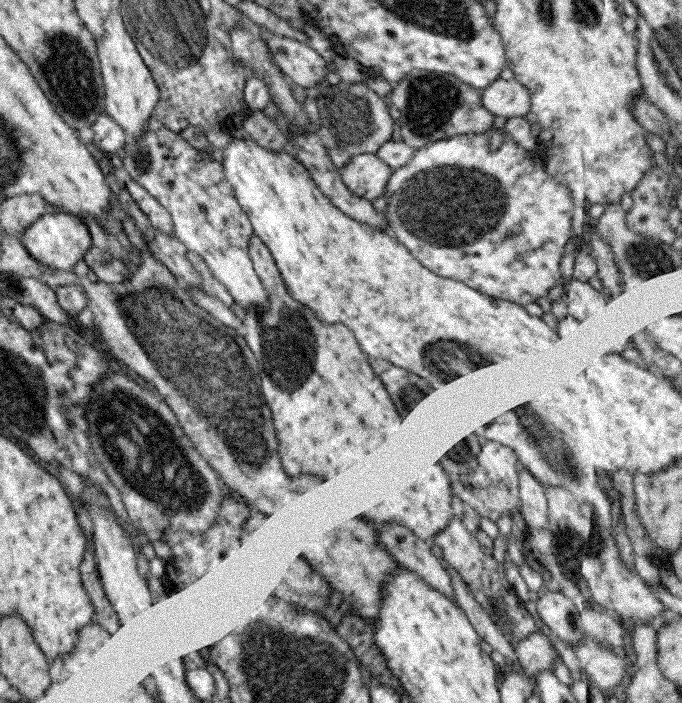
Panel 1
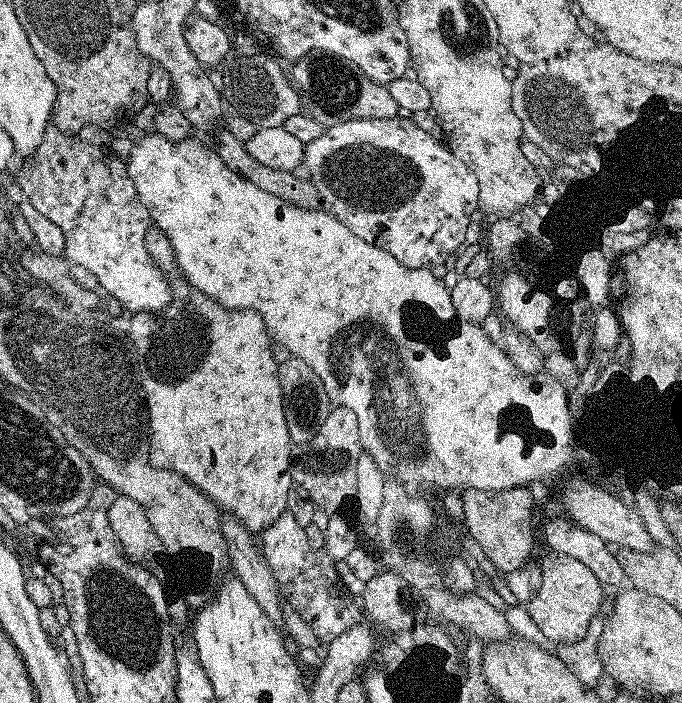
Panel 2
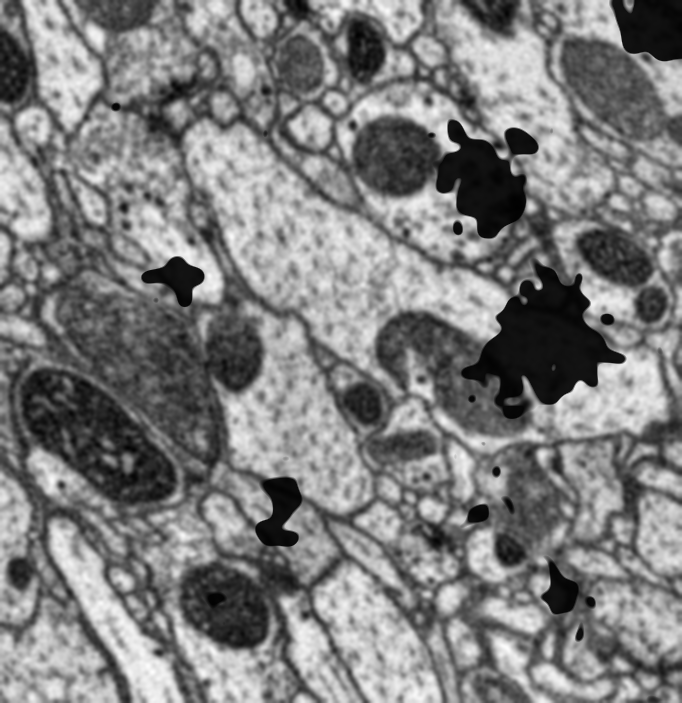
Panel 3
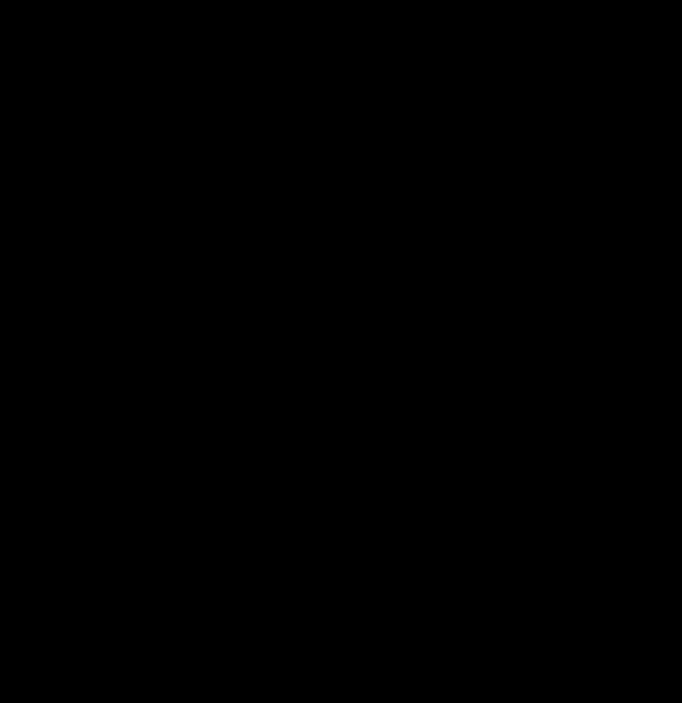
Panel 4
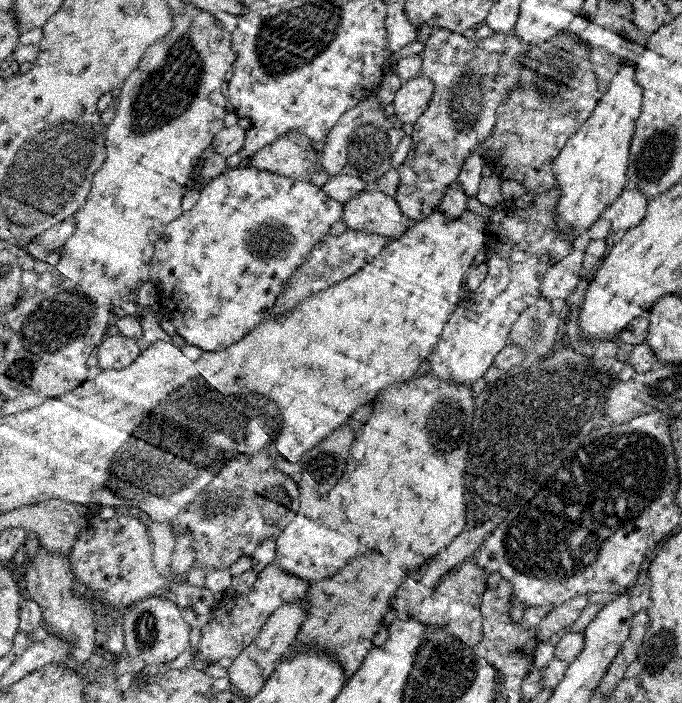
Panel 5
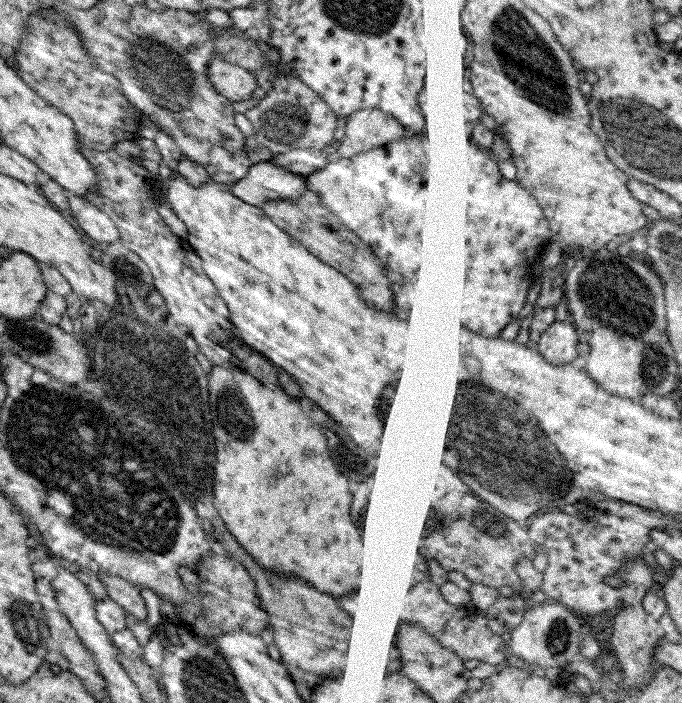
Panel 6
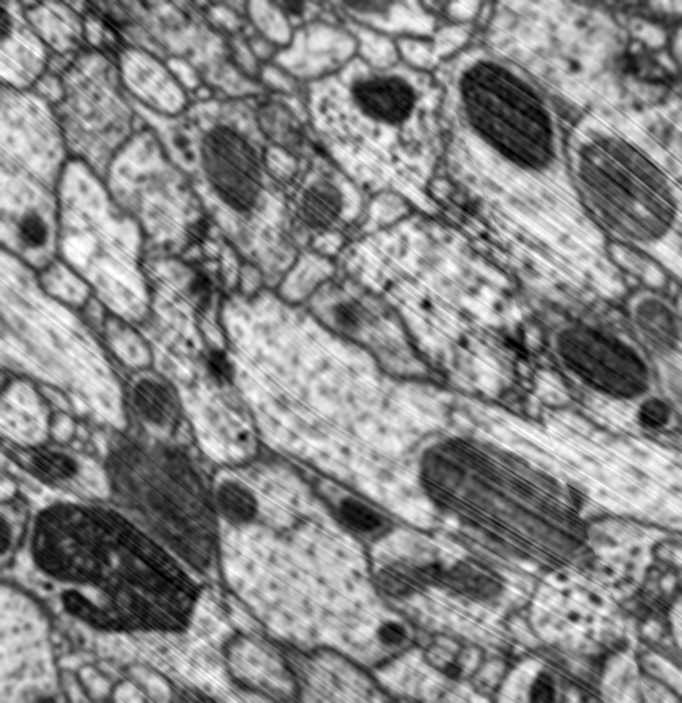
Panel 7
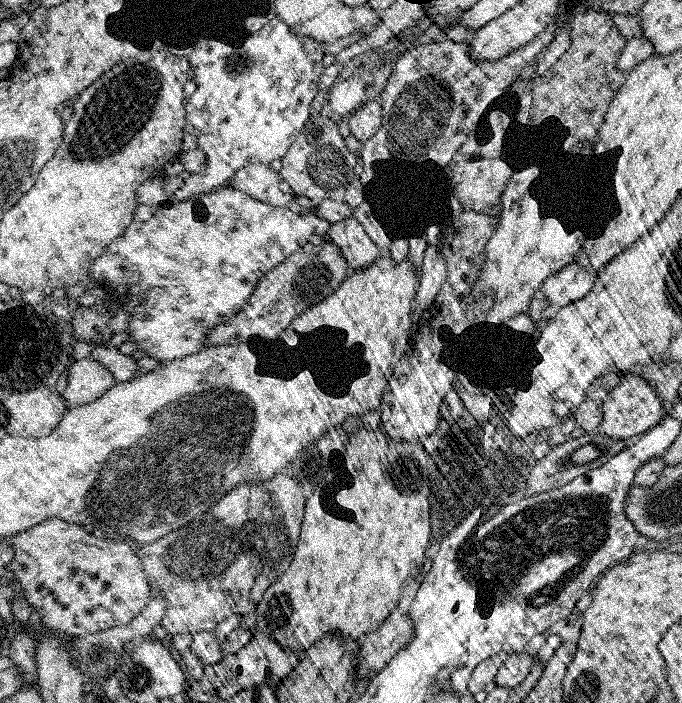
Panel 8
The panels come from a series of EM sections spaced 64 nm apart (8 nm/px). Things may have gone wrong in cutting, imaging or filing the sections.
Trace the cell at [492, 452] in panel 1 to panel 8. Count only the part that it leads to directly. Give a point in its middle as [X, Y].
[227, 562]

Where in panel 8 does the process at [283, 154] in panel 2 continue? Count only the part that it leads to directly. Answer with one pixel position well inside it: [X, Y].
[357, 248]

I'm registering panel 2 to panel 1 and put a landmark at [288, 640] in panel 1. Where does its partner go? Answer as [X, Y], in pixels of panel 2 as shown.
[119, 572]

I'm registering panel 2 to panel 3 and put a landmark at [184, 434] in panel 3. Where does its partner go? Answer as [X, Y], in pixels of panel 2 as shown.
[106, 442]

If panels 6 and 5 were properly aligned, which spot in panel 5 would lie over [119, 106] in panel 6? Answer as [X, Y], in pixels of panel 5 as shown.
[505, 144]

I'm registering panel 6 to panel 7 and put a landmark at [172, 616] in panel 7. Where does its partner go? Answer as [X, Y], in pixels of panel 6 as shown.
[154, 535]

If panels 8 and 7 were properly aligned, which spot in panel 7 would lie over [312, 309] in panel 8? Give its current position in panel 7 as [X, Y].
[350, 349]

